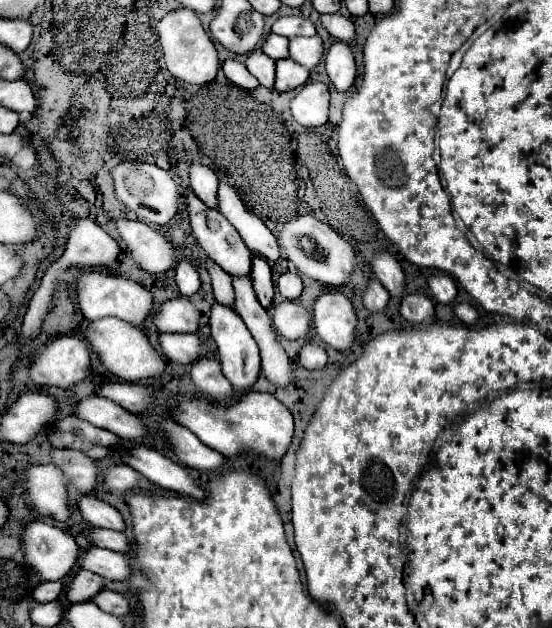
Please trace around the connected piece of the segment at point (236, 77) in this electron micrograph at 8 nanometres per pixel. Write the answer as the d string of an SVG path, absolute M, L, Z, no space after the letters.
M225 60L223 62L223 72L227 76L227 80L239 88L245 88L245 90L255 90L259 86L257 78L249 74L249 70L245 68L245 64L237 62L237 60Z

